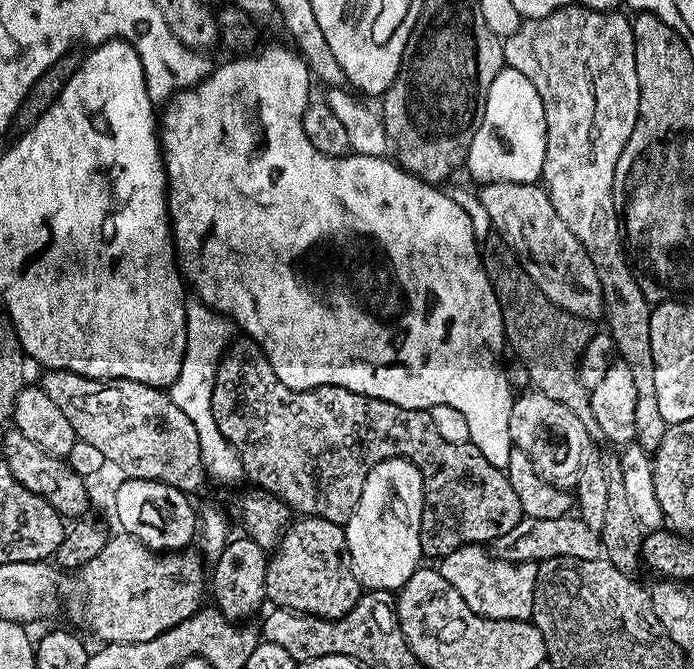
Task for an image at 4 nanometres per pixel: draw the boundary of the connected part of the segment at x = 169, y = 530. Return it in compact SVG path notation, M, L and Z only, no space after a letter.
M157 480L119 481L116 488L116 520L119 527L129 536L141 540L147 548L157 554L164 554L167 548L184 550L189 547L192 535L198 532L198 512L192 509L187 495L179 492L174 486L163 484Z

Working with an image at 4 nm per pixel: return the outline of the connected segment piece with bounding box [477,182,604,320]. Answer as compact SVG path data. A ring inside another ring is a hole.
M488 183L479 187L477 196L490 215L493 231L503 238L527 276L555 305L584 319L603 317L604 295L598 272L577 236L555 210L543 185Z

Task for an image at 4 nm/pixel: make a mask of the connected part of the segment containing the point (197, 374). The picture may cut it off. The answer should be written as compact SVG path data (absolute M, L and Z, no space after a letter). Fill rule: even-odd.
M198 298L189 299L184 309L186 310L186 354L182 358L182 370L170 389L172 401L174 406L178 406L178 410L182 410L182 414L186 414L186 418L190 418L190 422L194 422L194 430L198 430L200 453L206 465L207 475L211 479L213 476L216 480L241 479L242 469L239 463L220 464L223 460L235 461L237 454L224 439L220 427L214 422L212 413L212 395L218 366L224 351L237 335L238 329L229 317L215 312Z

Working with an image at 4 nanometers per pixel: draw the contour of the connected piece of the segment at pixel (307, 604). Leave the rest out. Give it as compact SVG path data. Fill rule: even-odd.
M317 516L293 519L271 553L264 595L269 605L287 608L289 612L299 612L306 616L320 616L323 620L337 620L354 610L362 595L362 585L348 558L348 543L343 527Z

